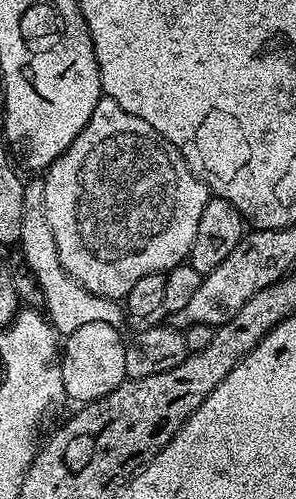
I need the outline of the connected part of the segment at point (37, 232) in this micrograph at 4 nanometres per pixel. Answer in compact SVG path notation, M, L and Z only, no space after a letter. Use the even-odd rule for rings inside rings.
M28 179L23 185L25 194L25 214L21 214L21 238L18 251L23 251L22 263L36 276L37 282L44 294L42 307L45 315L51 321L52 328L60 337L66 338L78 330L80 326L86 326L88 322L105 322L108 326L122 329L125 321L125 308L120 301L106 300L81 286L61 266L57 254L57 242L53 242L53 230L49 230L49 218L45 218L45 194L43 193L43 181Z

